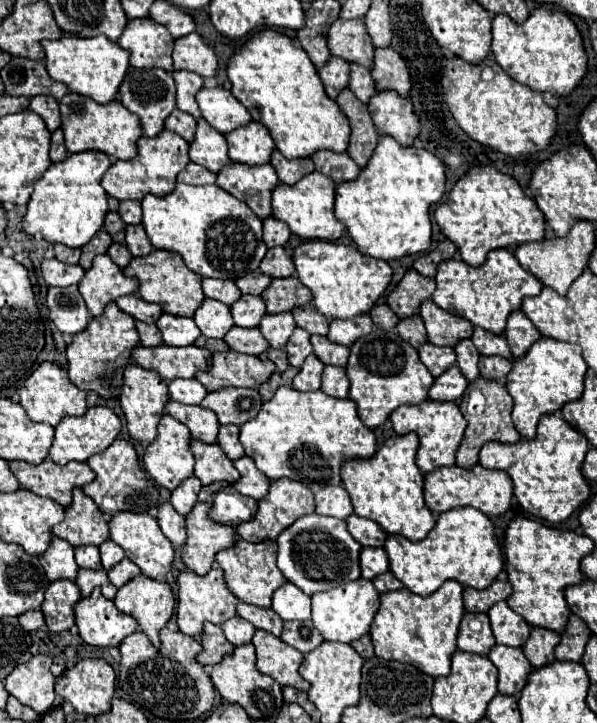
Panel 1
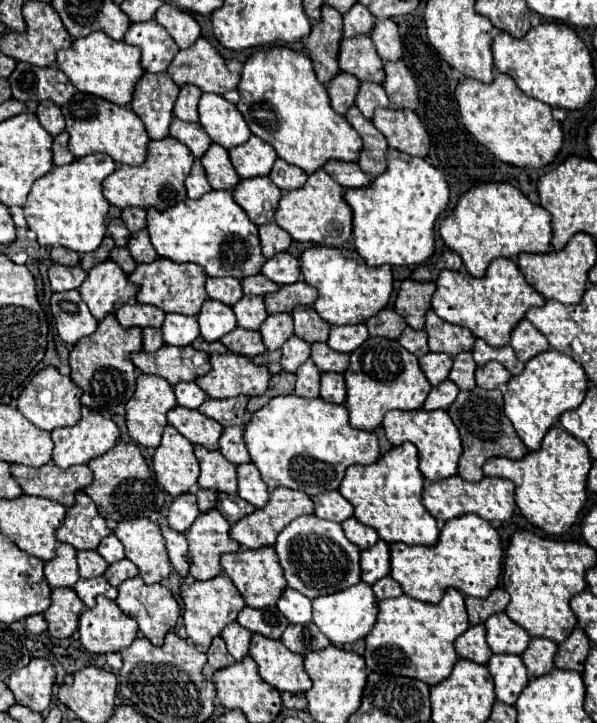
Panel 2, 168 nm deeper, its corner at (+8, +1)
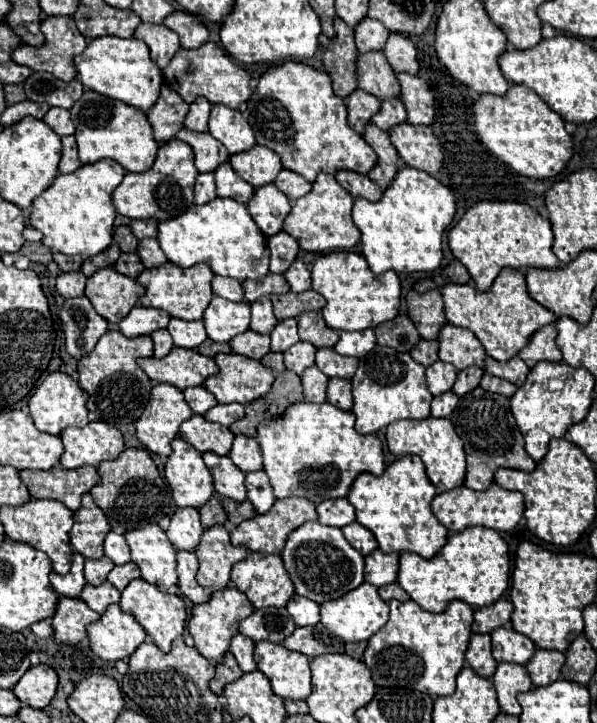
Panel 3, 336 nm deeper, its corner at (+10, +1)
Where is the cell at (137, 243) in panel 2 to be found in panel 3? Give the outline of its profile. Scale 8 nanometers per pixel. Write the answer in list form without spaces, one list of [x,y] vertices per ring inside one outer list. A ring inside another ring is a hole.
[[[156,237],[140,239],[136,253],[140,255],[140,259],[142,259],[144,267],[158,267],[158,265],[166,263],[166,255],[162,253],[162,249],[160,249],[160,245],[158,245],[158,239],[156,239]]]

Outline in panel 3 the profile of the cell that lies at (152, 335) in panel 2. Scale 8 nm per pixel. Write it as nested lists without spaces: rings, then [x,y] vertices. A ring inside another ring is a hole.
[[[158,329],[158,331],[152,333],[150,337],[152,337],[152,341],[154,341],[154,357],[164,357],[164,355],[168,355],[170,349],[174,347],[172,337],[170,337],[170,333],[168,333],[166,329]]]

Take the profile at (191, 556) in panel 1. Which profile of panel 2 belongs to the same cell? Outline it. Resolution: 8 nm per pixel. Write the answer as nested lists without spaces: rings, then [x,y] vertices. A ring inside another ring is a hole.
[[[216,509],[204,513],[194,521],[186,539],[190,543],[190,575],[196,581],[208,581],[222,573],[220,557],[224,553],[236,553],[240,545],[228,535],[230,523]]]

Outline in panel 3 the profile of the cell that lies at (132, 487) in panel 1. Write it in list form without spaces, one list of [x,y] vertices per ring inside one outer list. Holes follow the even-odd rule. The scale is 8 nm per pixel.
[[[124,449],[120,457],[100,463],[96,469],[102,479],[90,489],[90,495],[106,513],[112,527],[128,531],[146,523],[158,523],[164,515],[174,513],[172,493],[146,449]]]

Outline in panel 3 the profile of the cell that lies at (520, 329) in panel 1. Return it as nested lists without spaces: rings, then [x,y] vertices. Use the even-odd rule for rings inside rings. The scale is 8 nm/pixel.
[[[544,325],[544,329],[538,329],[530,339],[526,349],[518,353],[518,357],[528,365],[534,367],[538,361],[560,361],[562,353],[554,343],[556,329],[552,325]]]

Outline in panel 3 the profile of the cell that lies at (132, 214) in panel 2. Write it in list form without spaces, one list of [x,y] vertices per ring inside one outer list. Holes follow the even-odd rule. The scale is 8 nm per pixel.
[[[132,219],[130,223],[130,229],[132,233],[138,237],[138,239],[144,239],[144,237],[156,237],[156,221],[140,221],[140,219]]]

